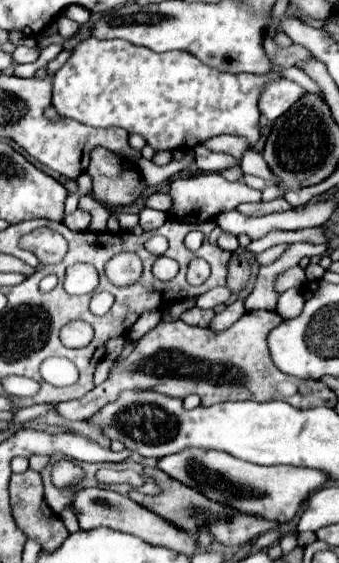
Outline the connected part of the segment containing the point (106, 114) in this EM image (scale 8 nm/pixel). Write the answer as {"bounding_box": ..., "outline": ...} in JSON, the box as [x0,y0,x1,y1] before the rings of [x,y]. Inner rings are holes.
{"bounding_box":[52,39,280,149],"outline":[[[86,39],[72,49],[70,59],[52,75],[52,105],[60,117],[70,117],[90,127],[122,127],[128,133],[138,133],[146,143],[160,149],[196,147],[218,135],[242,135],[254,145],[260,137],[258,95],[264,83],[280,75],[250,75],[250,73],[222,73],[186,51],[154,53],[146,47],[126,43],[122,39]]]}

